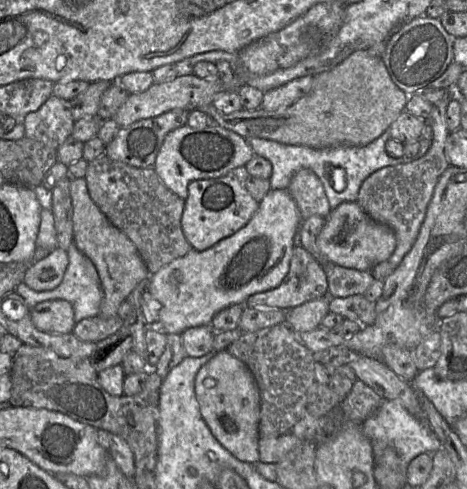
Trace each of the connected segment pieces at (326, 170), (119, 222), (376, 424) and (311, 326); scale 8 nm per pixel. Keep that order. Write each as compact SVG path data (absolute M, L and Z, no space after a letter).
M387 132L363 147L338 146L316 149L301 145L288 145L262 138L246 138L255 155L269 160L272 164L272 175L269 179L271 189L287 189L293 175L300 169L311 169L320 179L331 211L343 202L357 200L359 189L363 181L375 171L401 163L408 163L415 159L406 157L392 158L385 149L390 137Z
M104 153L88 162L84 178L91 199L110 223L135 244L150 274L193 249L181 226L185 200L166 187L154 168L130 166Z
M382 398L382 403L376 413L361 424L361 429L370 442L383 442L390 447L395 447L401 456L405 471L409 462L416 456L422 453L432 454L441 448L441 442L429 422L421 422L394 400Z
M324 296L290 309L285 323L296 334L312 331L320 326L322 319L329 313L329 302L330 297Z

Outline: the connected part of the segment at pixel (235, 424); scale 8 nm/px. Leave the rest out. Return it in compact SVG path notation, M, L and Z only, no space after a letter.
M226 350L217 351L197 372L194 390L201 416L220 444L242 462L258 461L260 393L246 364Z

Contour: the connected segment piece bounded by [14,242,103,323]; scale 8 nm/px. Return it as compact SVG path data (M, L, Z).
M73 242L67 250L68 266L61 283L49 291L35 291L21 282L14 291L31 309L36 304L52 299L67 300L74 309L74 320L79 322L99 314L103 289L100 282L93 280L86 272L84 254Z

